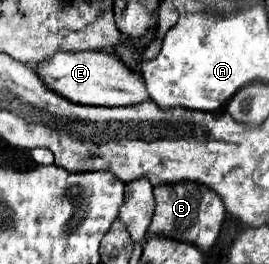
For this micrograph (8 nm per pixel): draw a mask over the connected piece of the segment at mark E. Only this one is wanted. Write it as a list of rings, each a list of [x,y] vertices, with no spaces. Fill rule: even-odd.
[[[103,50],[83,52],[55,52],[45,62],[33,66],[37,78],[55,94],[89,106],[131,106],[149,100],[143,78],[119,62],[117,56]]]

